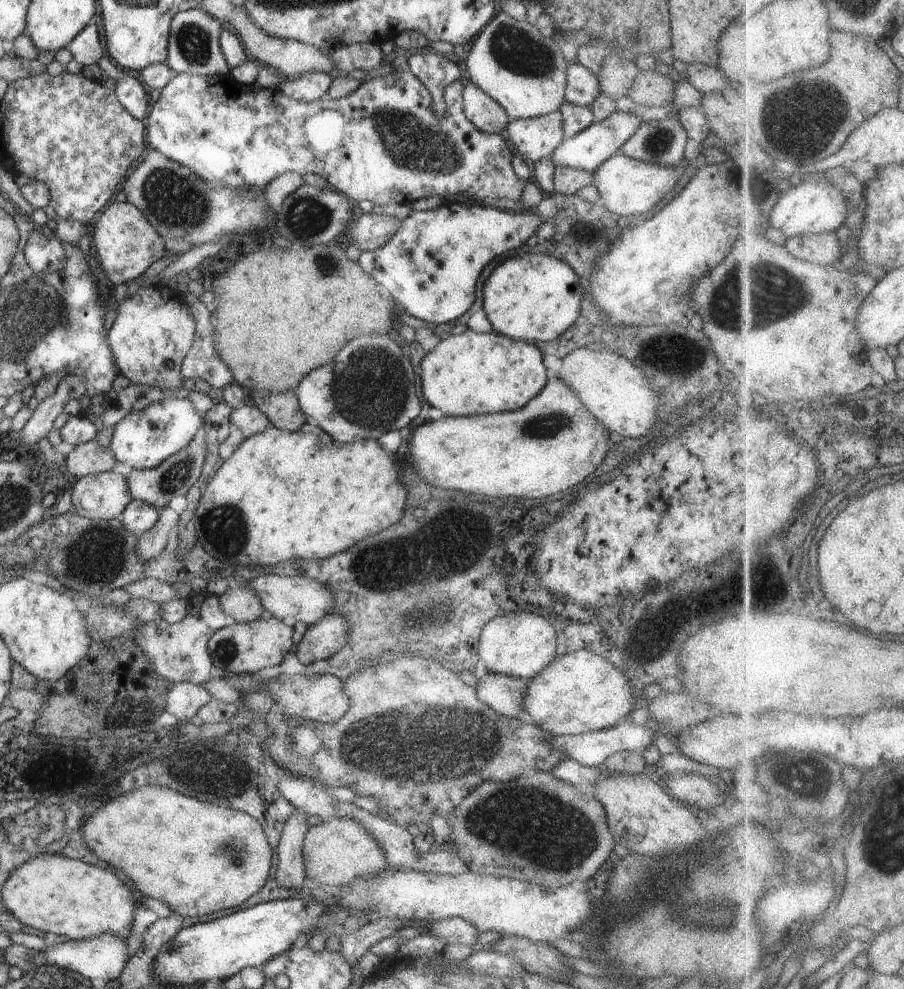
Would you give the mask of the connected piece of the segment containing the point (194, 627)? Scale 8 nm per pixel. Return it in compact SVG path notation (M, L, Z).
M190 592L186 616L176 624L158 619L144 623L135 634L135 643L141 648L142 656L154 666L154 670L163 679L172 683L205 683L210 679L212 659L208 652L208 641L218 629L227 627L235 620L227 615L219 605L218 596L208 592Z

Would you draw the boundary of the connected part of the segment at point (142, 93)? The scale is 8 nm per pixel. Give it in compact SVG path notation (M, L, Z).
M125 74L124 78L117 80L116 88L113 90L123 107L138 120L144 122L148 116L151 99L146 88L134 76Z

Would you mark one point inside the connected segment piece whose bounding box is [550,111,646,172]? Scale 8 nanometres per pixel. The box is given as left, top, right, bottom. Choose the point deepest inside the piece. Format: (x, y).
(587, 150)

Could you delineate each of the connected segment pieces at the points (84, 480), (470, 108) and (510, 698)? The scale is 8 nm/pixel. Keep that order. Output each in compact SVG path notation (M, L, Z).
M116 469L83 476L71 490L76 512L86 518L117 518L133 499L124 471Z
M472 81L463 88L463 111L466 118L485 133L504 134L510 119L502 106Z
M488 671L477 680L474 688L477 697L492 710L516 719L524 715L521 698L527 683L523 678Z

